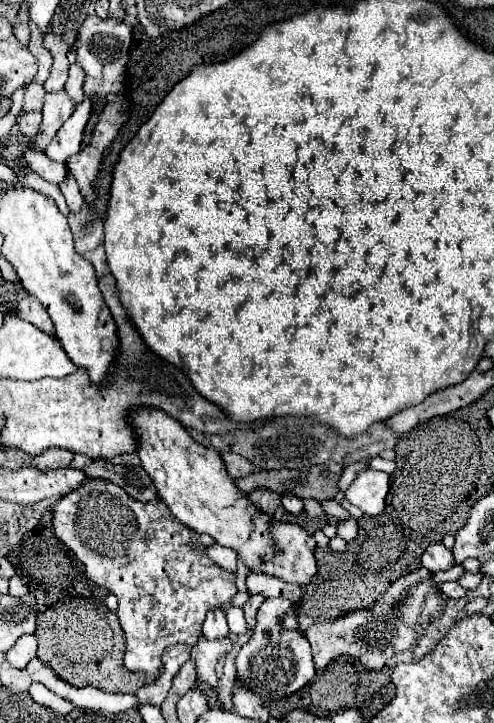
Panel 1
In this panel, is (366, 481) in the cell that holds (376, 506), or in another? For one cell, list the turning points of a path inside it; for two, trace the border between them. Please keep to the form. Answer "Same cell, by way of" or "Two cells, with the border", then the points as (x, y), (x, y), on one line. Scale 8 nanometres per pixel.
Same cell, by way of (374, 504)

